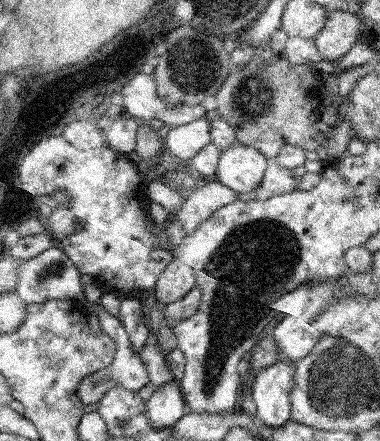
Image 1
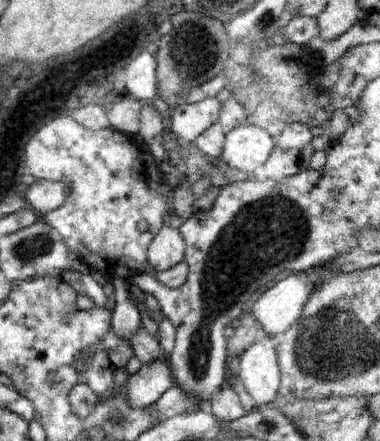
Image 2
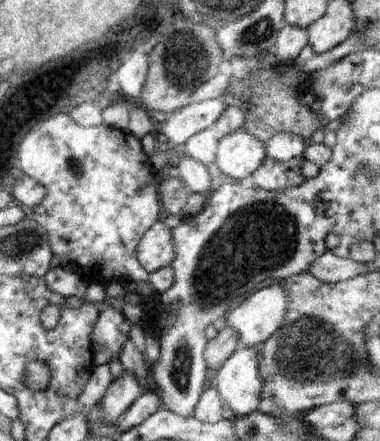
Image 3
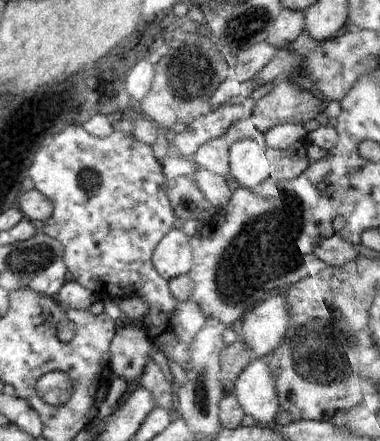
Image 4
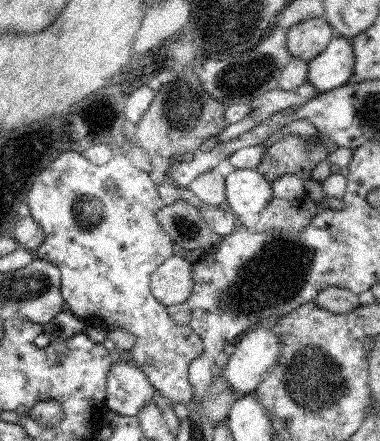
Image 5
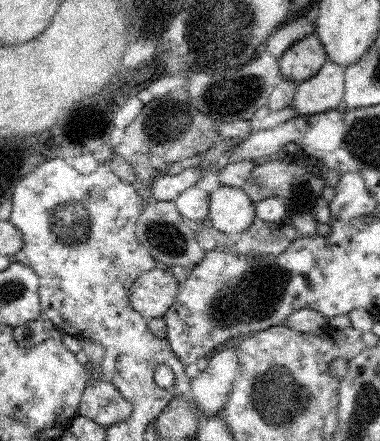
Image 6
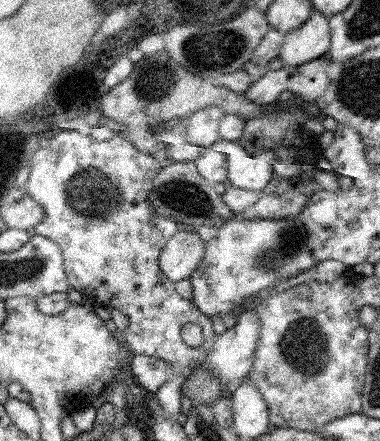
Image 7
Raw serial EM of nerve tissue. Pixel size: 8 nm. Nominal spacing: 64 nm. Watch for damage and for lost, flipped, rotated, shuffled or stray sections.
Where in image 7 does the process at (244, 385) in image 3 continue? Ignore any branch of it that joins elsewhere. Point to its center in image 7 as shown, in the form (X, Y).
(251, 419)

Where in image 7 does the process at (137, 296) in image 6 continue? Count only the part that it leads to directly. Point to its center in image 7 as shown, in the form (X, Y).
(186, 252)

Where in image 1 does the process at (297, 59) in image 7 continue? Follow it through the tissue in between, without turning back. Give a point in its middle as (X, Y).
(343, 32)

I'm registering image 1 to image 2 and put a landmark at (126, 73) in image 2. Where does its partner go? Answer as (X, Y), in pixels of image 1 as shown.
(121, 92)

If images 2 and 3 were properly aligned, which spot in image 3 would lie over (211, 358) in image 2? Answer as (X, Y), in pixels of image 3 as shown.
(195, 361)

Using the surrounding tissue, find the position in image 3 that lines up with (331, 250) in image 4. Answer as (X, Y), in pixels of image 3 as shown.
(324, 268)

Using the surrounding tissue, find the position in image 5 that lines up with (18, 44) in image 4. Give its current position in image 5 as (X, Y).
(17, 70)

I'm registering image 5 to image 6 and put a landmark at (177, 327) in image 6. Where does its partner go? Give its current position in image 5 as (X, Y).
(201, 314)

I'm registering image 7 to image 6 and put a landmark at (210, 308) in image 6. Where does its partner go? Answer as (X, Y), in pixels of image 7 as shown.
(236, 265)

